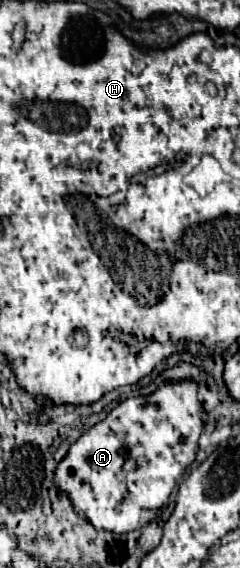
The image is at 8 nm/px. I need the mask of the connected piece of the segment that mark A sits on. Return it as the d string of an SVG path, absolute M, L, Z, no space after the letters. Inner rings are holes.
M194 382L166 384L144 398L128 398L120 402L102 422L84 432L56 466L56 486L68 494L76 514L86 518L94 528L126 534L146 526L162 508L168 506L170 492L186 468L194 462L198 438L202 434L202 402L198 400L198 386ZM126 460L134 460L134 470L124 472Z

